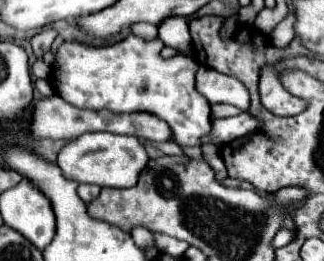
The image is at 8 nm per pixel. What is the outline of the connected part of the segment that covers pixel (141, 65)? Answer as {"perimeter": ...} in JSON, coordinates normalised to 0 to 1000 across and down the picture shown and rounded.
{"perimeter":[[[398,134],[349,172],[287,180],[238,157],[201,157],[170,211],[170,272],[157,272],[157,333],[207,395],[244,418],[343,418],[355,433],[454,425],[522,471],[540,548],[559,563],[620,556],[620,525],[651,510],[645,387],[602,341],[608,234],[571,211],[503,226],[491,195],[503,157]]]}

